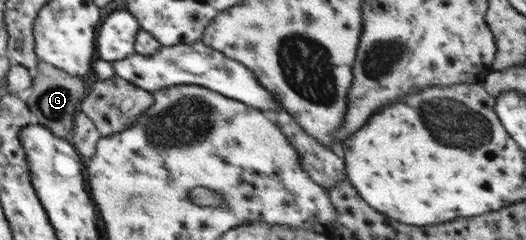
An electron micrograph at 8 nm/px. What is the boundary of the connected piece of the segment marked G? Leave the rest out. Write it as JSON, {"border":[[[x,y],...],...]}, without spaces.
{"border":[[[39,62],[39,76],[36,83],[26,96],[29,108],[36,116],[36,122],[48,126],[57,136],[66,136],[75,128],[75,118],[79,114],[79,104],[87,99],[87,84],[81,76],[75,76],[53,64]]]}

